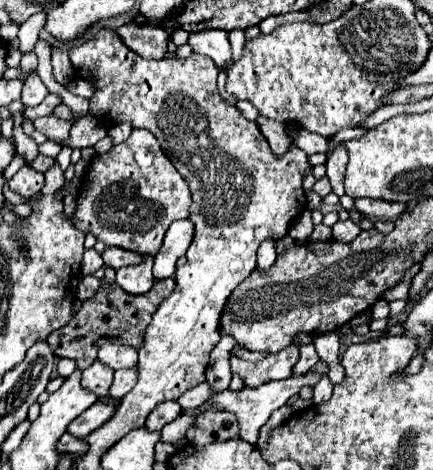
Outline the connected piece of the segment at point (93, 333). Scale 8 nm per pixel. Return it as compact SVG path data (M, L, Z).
M103 278L95 296L85 300L83 308L63 328L55 330L47 338L47 342L53 348L57 358L65 358L65 356L73 358L81 370L95 360L99 348L107 342L139 348L143 344L145 328L149 326L153 312L157 312L161 300L165 300L165 296L169 296L169 292L173 292L175 286L177 286L175 278L163 278L163 280L157 280L155 286L145 294L129 294L129 292L123 292L117 284L109 284Z

